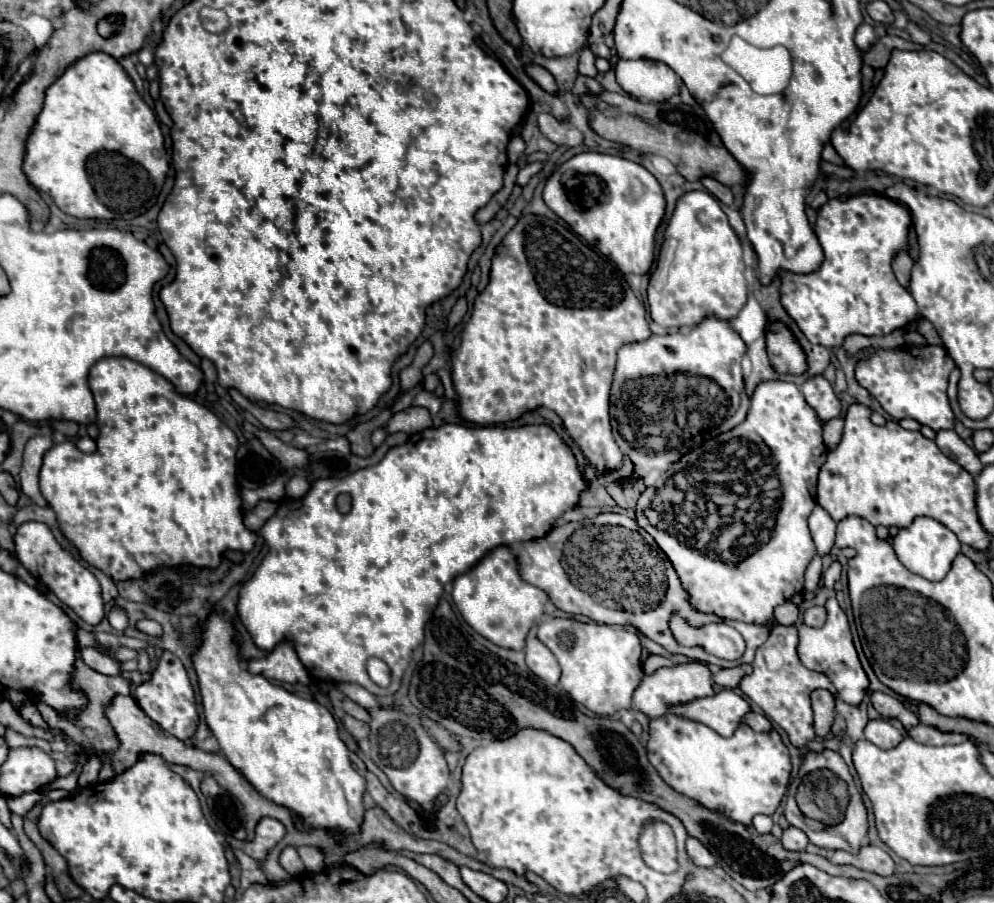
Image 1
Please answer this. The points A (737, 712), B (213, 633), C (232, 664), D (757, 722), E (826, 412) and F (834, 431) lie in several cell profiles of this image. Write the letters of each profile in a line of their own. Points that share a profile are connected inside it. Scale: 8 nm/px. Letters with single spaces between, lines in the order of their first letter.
A
B C
D
E
F

